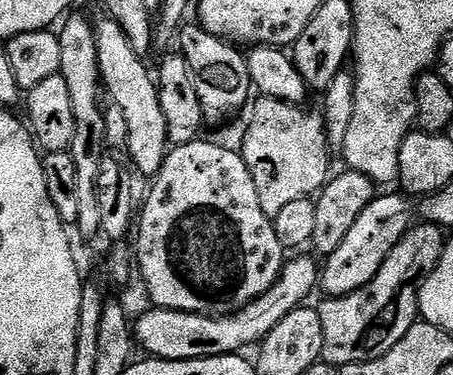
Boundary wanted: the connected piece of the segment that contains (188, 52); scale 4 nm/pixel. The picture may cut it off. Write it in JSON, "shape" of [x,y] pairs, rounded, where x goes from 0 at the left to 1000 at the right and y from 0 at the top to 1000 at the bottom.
{"shape":[[[439,64],[408,67],[393,93],[395,131],[406,157],[419,171],[419,192],[428,203],[428,235],[437,235],[437,267],[446,267],[446,299],[453,328],[461,339],[494,325],[519,293],[550,280],[561,232],[547,189],[547,157],[528,144],[523,125],[510,109],[466,91]]]}

